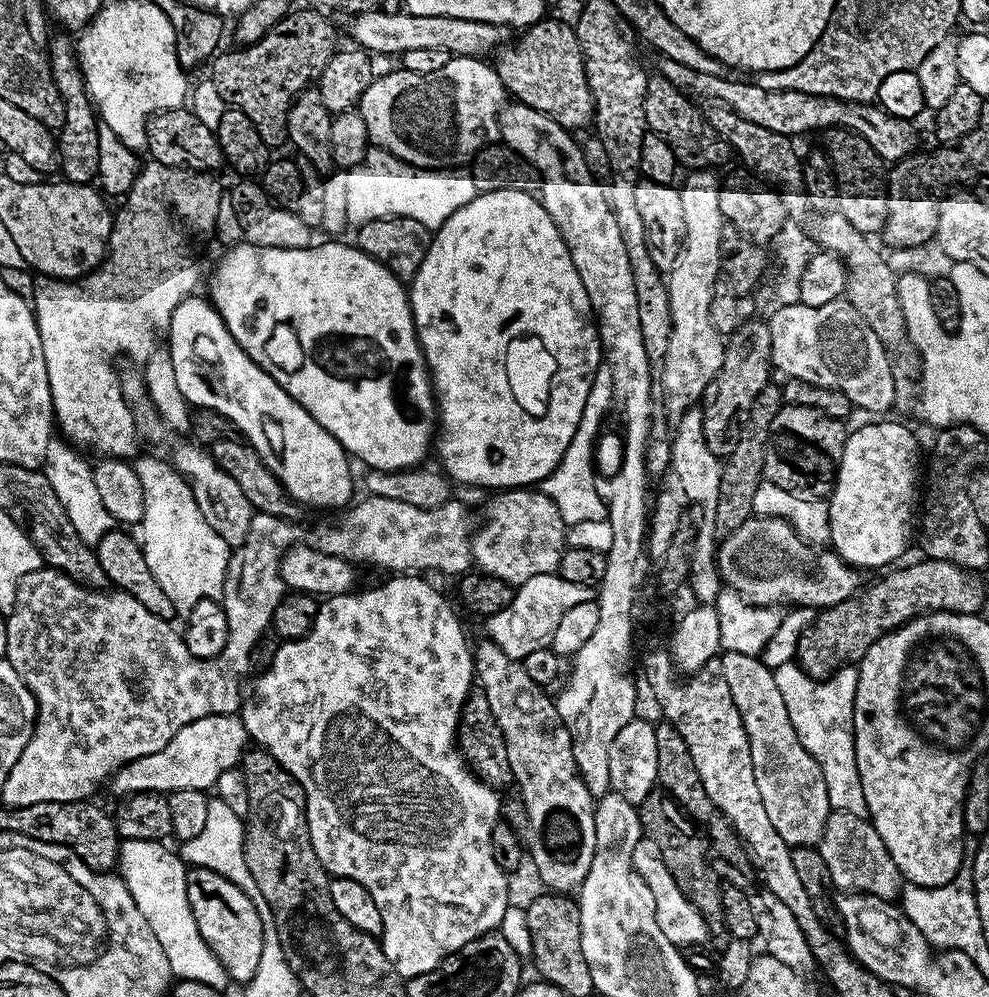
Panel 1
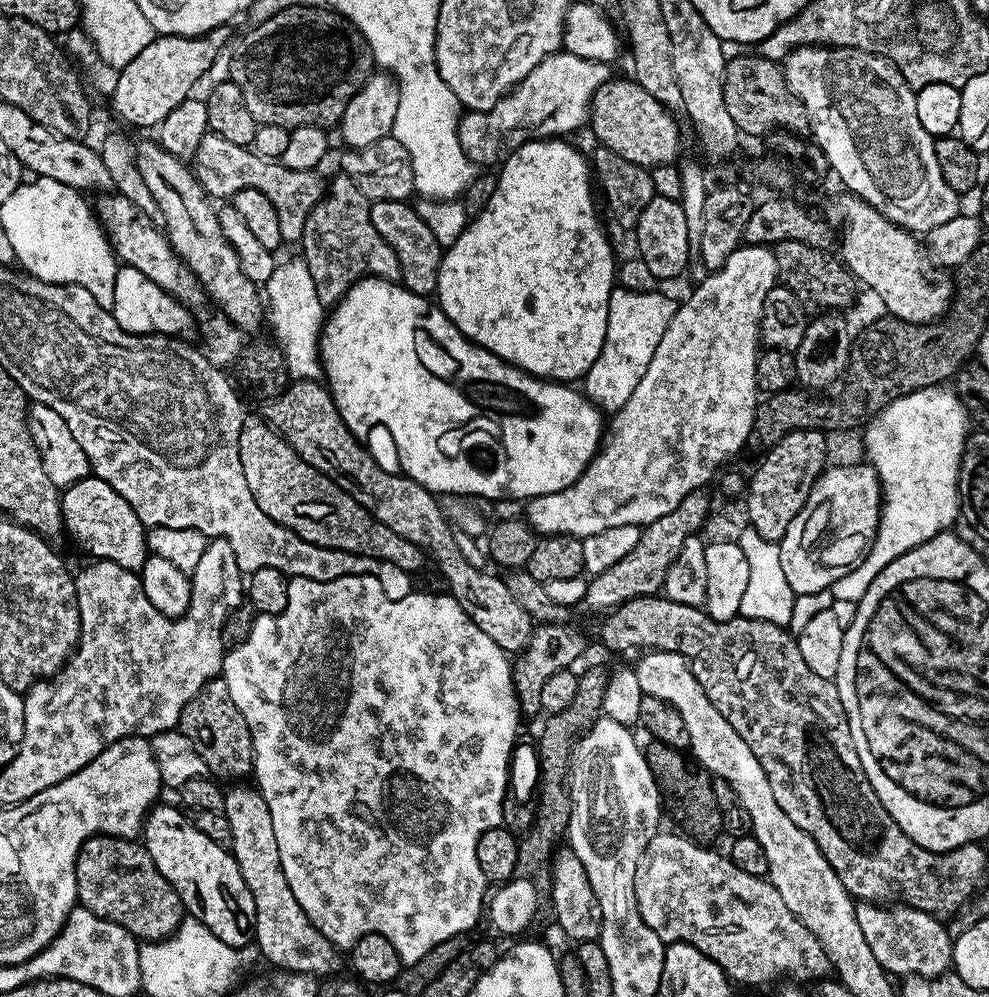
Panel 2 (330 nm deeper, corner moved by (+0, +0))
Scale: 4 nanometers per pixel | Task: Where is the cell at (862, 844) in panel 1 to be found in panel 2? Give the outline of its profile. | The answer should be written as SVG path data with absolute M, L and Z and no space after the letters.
M859 901L856 904L855 921L861 927L862 936L873 951L874 958L889 975L917 975L932 979L945 975L951 969L954 938L939 917L899 902L879 904Z

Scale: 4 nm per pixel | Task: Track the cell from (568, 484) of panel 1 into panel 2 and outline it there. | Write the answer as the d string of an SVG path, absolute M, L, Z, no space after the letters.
M621 286L612 289L602 350L598 358L594 358L594 366L590 366L588 373L582 377L584 395L601 413L614 414L622 406L626 406L630 394L634 394L634 390L637 389L638 382L642 382L642 374L646 374L646 366L650 366L650 358L654 358L658 342L662 342L662 334L666 334L670 318L674 318L678 307L677 301L663 296L661 292L639 292Z

